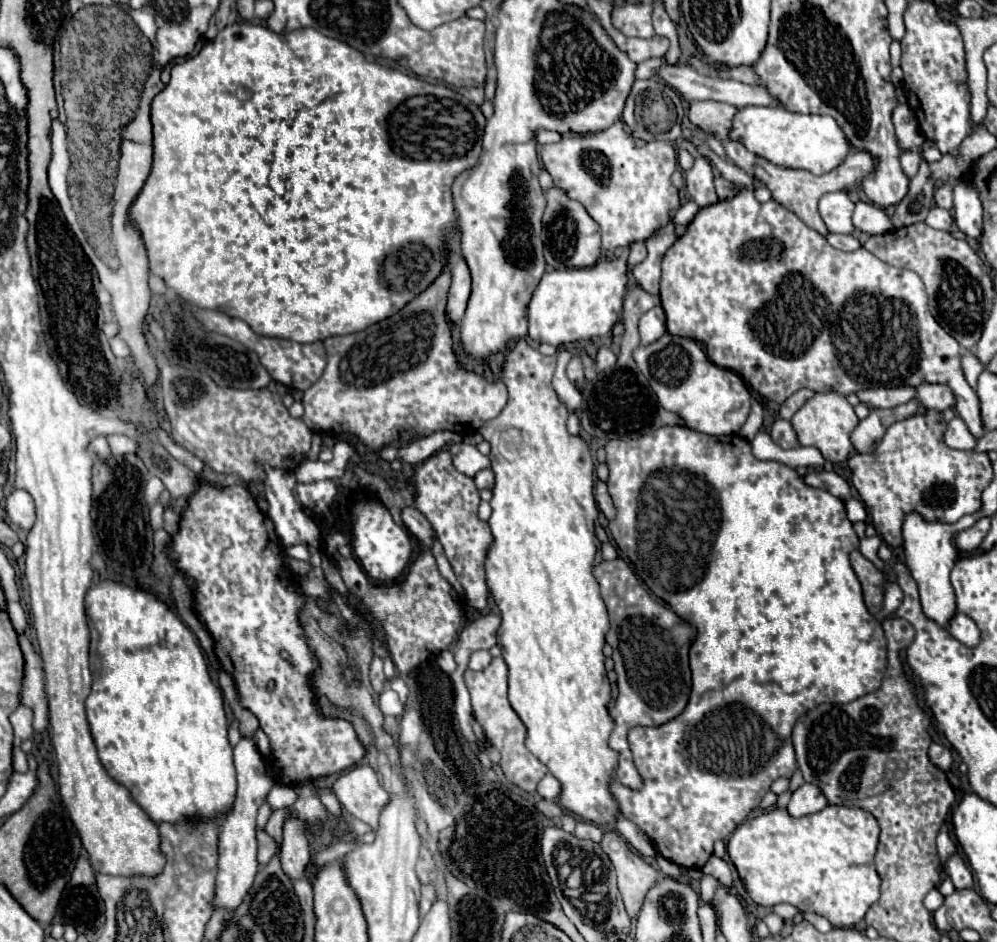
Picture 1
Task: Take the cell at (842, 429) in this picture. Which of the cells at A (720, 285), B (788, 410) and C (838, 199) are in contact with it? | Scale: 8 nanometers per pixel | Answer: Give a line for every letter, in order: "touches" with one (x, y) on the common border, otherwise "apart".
A: touches (832, 390)
B: touches (801, 405)
C: apart

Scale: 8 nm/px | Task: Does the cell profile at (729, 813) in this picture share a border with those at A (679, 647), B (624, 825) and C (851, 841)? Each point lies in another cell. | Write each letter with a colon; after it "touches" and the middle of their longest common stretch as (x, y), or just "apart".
A: touches (673, 717)
B: touches (642, 831)
C: touches (739, 825)

